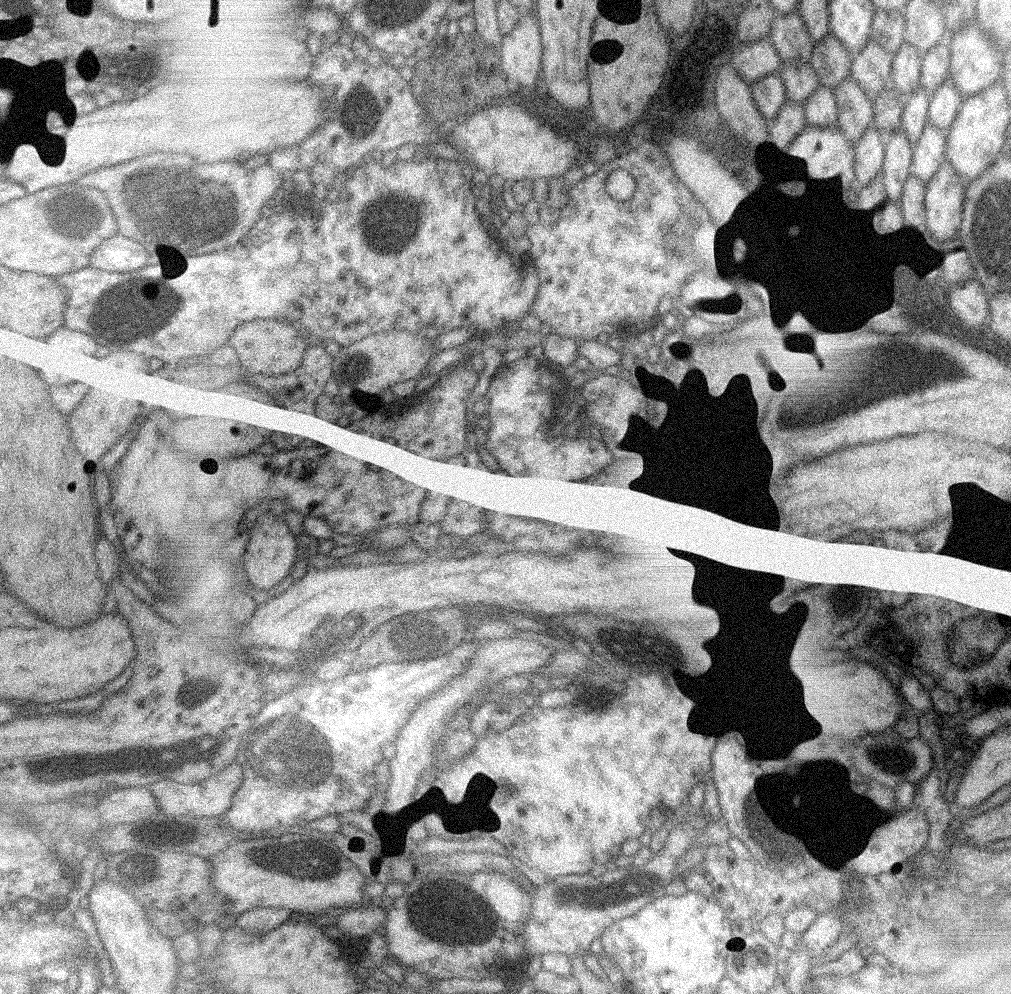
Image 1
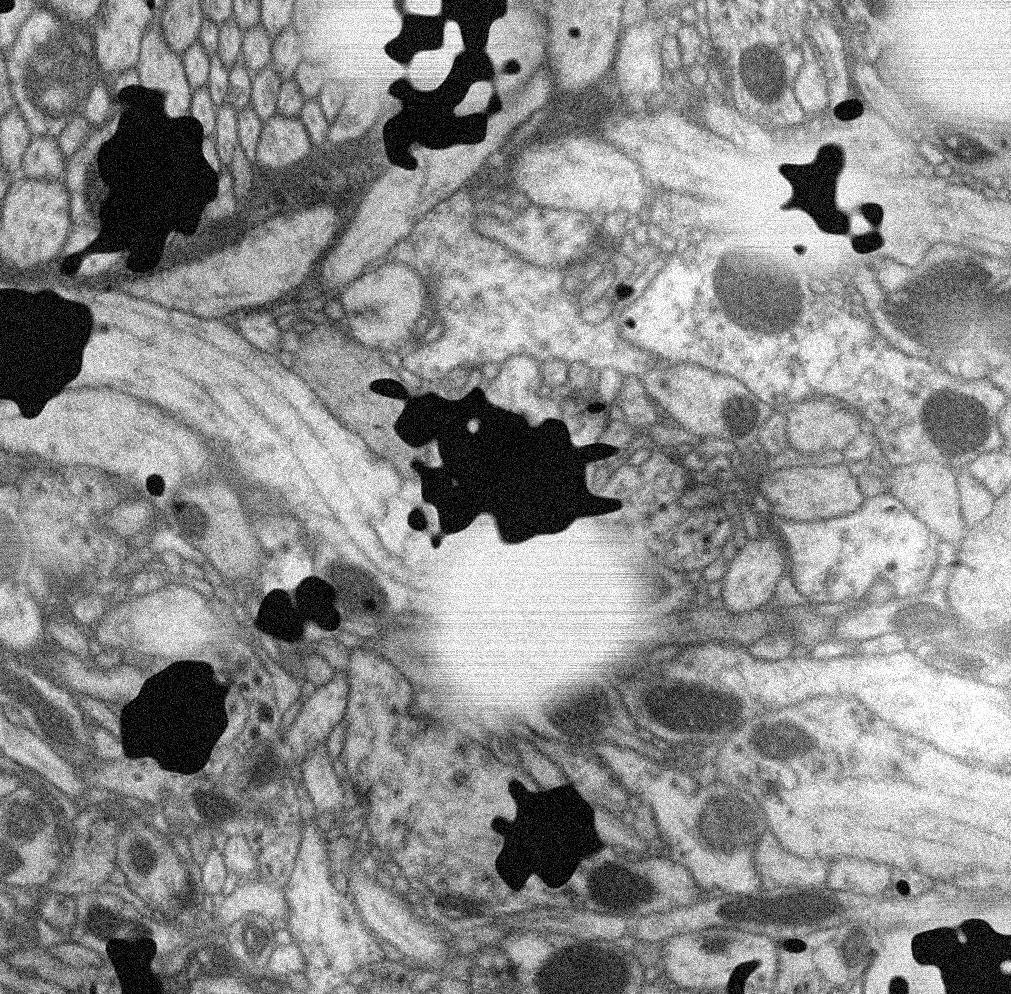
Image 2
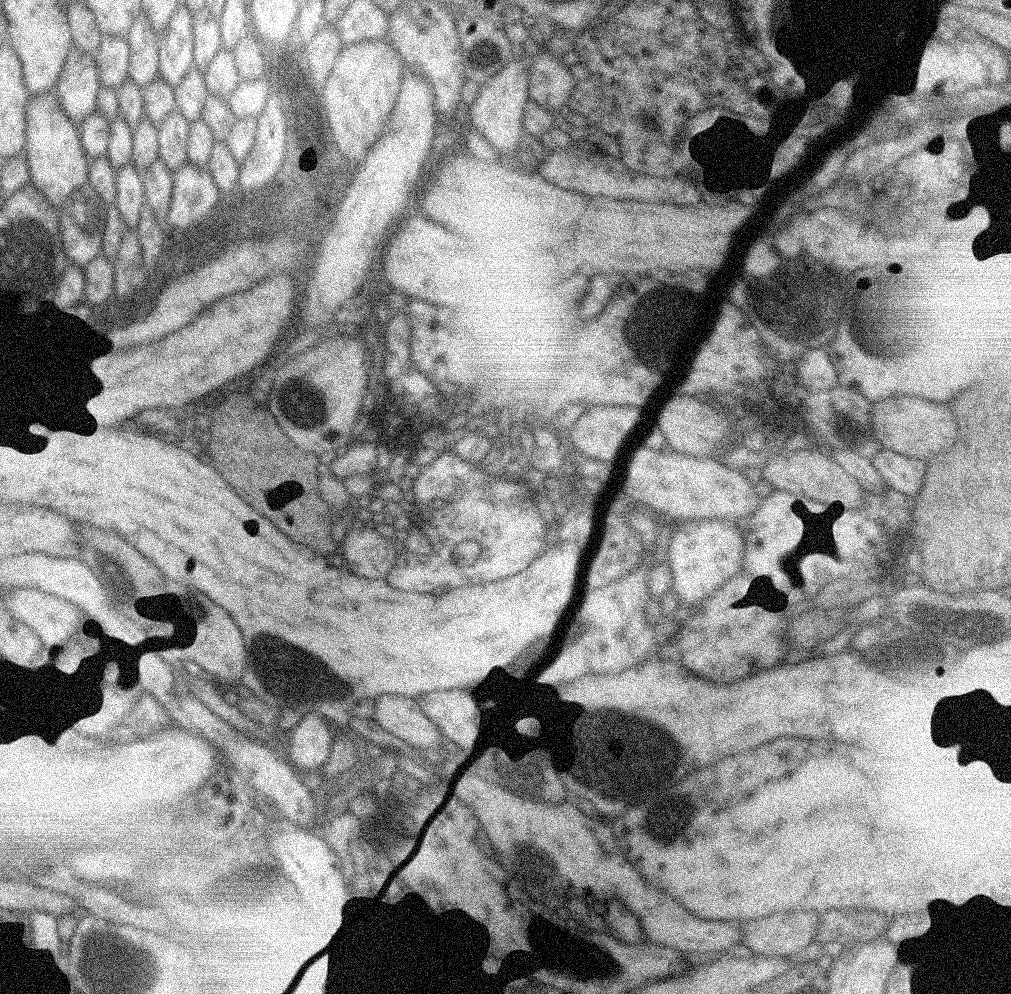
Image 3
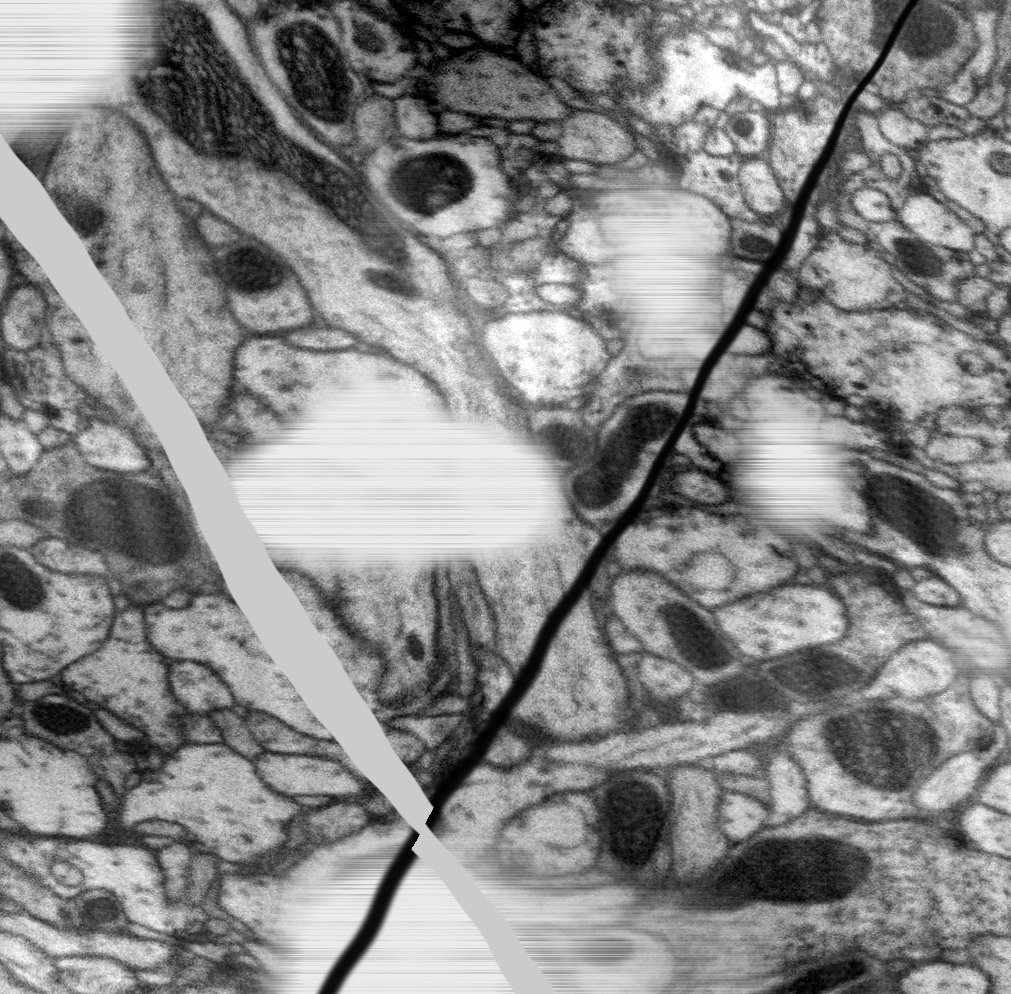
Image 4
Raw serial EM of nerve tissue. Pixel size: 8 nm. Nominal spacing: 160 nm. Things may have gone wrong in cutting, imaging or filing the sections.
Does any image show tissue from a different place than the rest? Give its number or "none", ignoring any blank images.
4

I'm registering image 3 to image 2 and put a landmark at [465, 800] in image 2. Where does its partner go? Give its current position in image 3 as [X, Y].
[433, 839]

